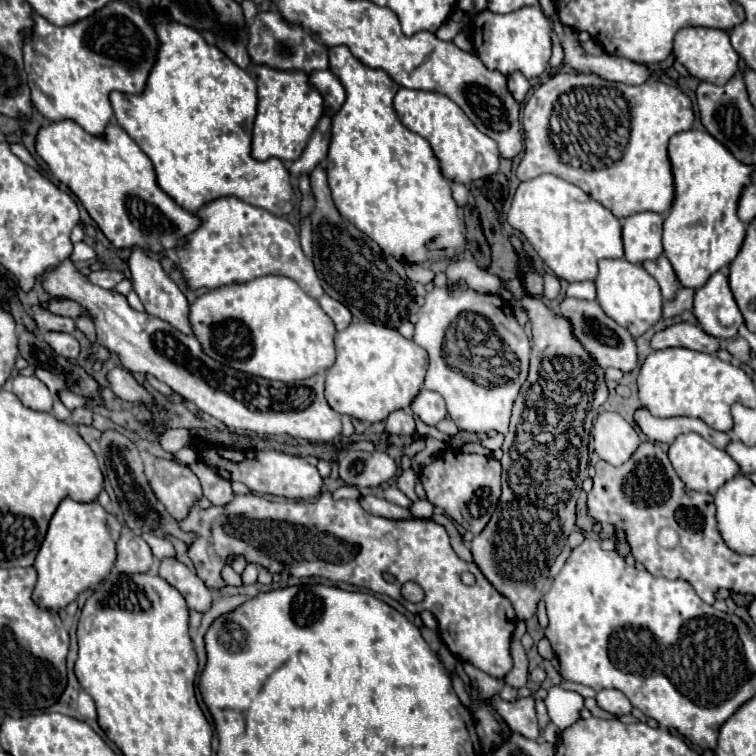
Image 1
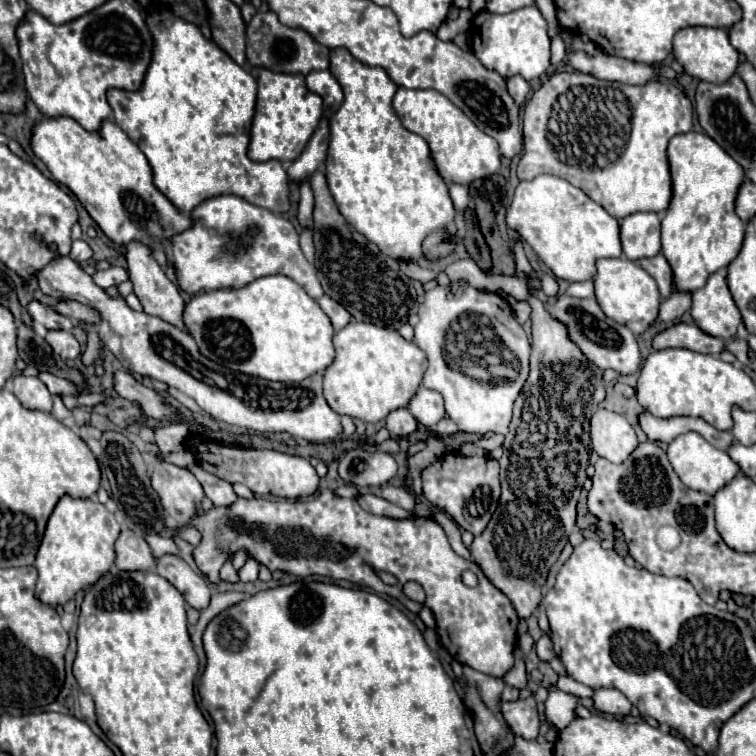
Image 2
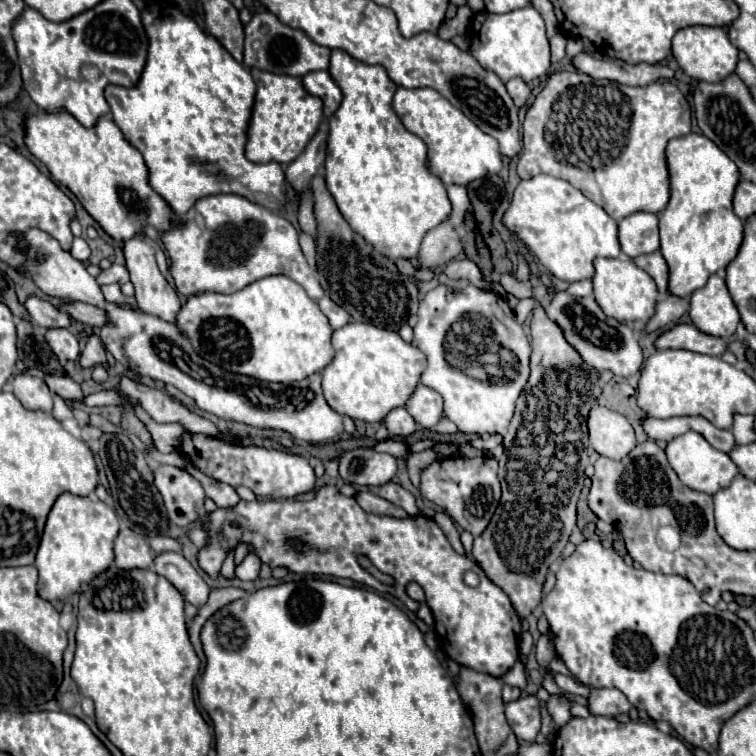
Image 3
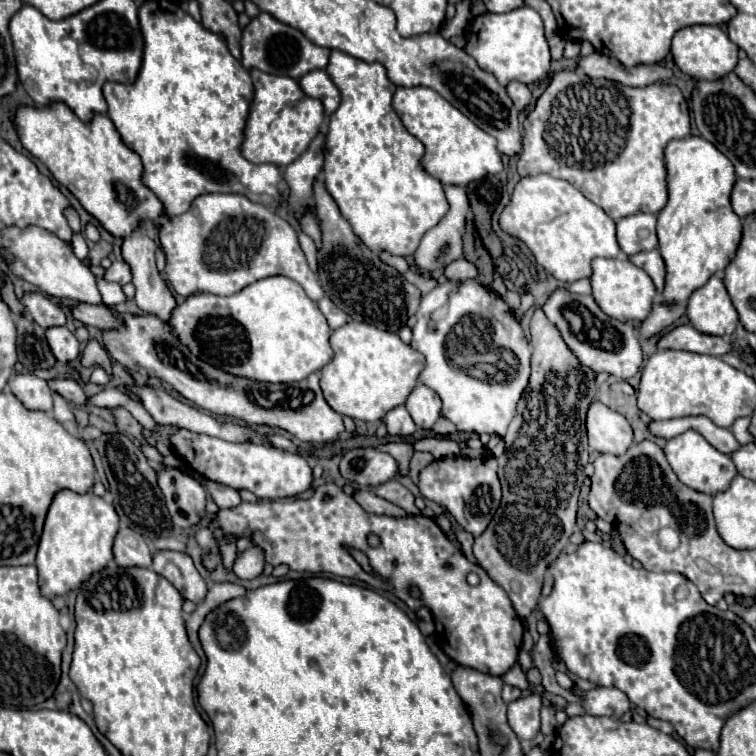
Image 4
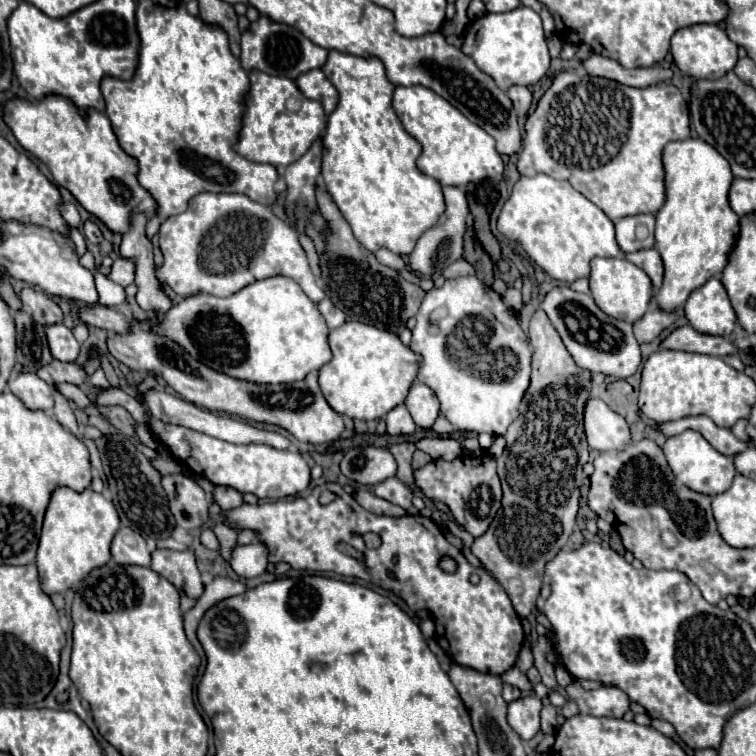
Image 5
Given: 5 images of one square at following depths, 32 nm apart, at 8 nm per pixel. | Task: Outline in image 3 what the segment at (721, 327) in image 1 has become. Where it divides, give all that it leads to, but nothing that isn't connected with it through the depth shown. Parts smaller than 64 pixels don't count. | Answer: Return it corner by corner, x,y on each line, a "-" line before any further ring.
712,274
706,286
698,288
690,296
690,318
696,328
704,334
730,338
740,324
738,308
732,302
732,296
726,288
722,276

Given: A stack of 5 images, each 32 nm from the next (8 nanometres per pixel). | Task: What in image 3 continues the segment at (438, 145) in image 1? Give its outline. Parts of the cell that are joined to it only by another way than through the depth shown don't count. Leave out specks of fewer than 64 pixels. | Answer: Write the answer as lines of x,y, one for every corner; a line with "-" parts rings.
398,88
394,94
394,112
412,134
420,136
428,146
430,170
448,184
470,184
476,178
498,174
502,168
502,156
498,142
484,134
462,110
452,106
440,92
432,88

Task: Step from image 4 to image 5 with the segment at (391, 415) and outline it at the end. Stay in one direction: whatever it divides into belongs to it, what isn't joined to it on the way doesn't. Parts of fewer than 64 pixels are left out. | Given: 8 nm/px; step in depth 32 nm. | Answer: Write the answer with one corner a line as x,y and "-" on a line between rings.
404,404
396,406
394,410
390,410
386,414
386,426
388,426
388,434
392,434
392,436
394,434
412,434
416,430
416,424

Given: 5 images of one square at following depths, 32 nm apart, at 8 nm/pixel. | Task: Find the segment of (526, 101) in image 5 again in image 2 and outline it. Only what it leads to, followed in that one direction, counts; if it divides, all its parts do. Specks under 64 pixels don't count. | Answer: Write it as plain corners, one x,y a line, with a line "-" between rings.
512,76
512,78
508,78
506,84
508,84
508,92
514,98
514,102
522,104
530,92
530,84
522,76

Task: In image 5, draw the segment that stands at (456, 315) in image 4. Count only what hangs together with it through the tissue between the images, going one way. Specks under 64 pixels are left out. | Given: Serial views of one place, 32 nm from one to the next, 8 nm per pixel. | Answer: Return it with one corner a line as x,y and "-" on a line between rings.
476,276
446,280
442,288
434,288
424,296
416,320
410,348
424,358
418,380
436,392
442,404
440,414
454,424
455,431
494,436
506,434
510,422
518,418
520,400
530,384
532,348
526,342
526,334
518,326
514,314
504,306
500,294
482,284

